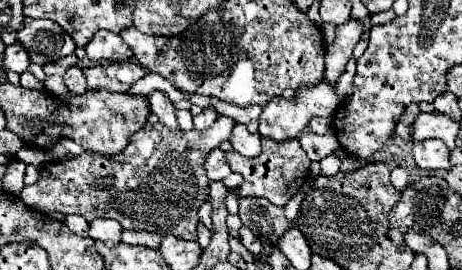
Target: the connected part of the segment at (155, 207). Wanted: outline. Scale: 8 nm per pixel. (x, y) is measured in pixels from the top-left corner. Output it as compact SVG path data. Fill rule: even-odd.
M219 117L205 131L169 131L161 123L145 123L113 159L95 151L83 151L73 159L49 161L41 167L41 179L35 185L23 187L19 197L27 207L43 213L73 213L85 217L89 223L97 217L109 217L117 219L125 229L145 229L195 241L197 211L209 197L205 159L209 151L231 137L235 125L237 121L229 117ZM109 175L115 179L111 187L95 185L97 179Z

